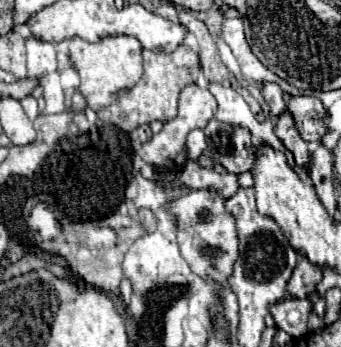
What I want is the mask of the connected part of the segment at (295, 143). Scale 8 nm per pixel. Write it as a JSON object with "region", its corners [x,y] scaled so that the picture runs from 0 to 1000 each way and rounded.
{"region":[[[833,320],[815,349],[809,349],[809,389],[827,401],[827,412],[856,435],[862,458],[874,476],[891,476],[903,470],[903,429],[897,429],[897,406],[880,395],[862,349],[856,349],[856,331],[845,320]]]}

